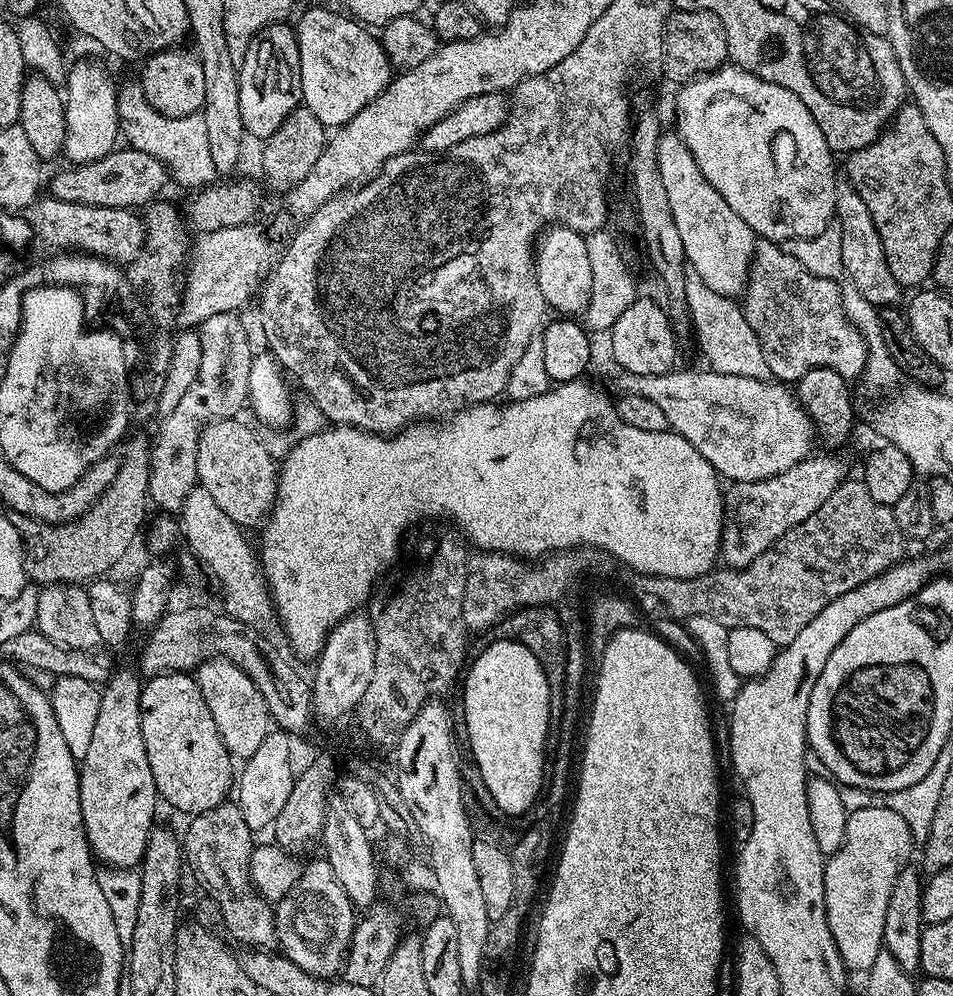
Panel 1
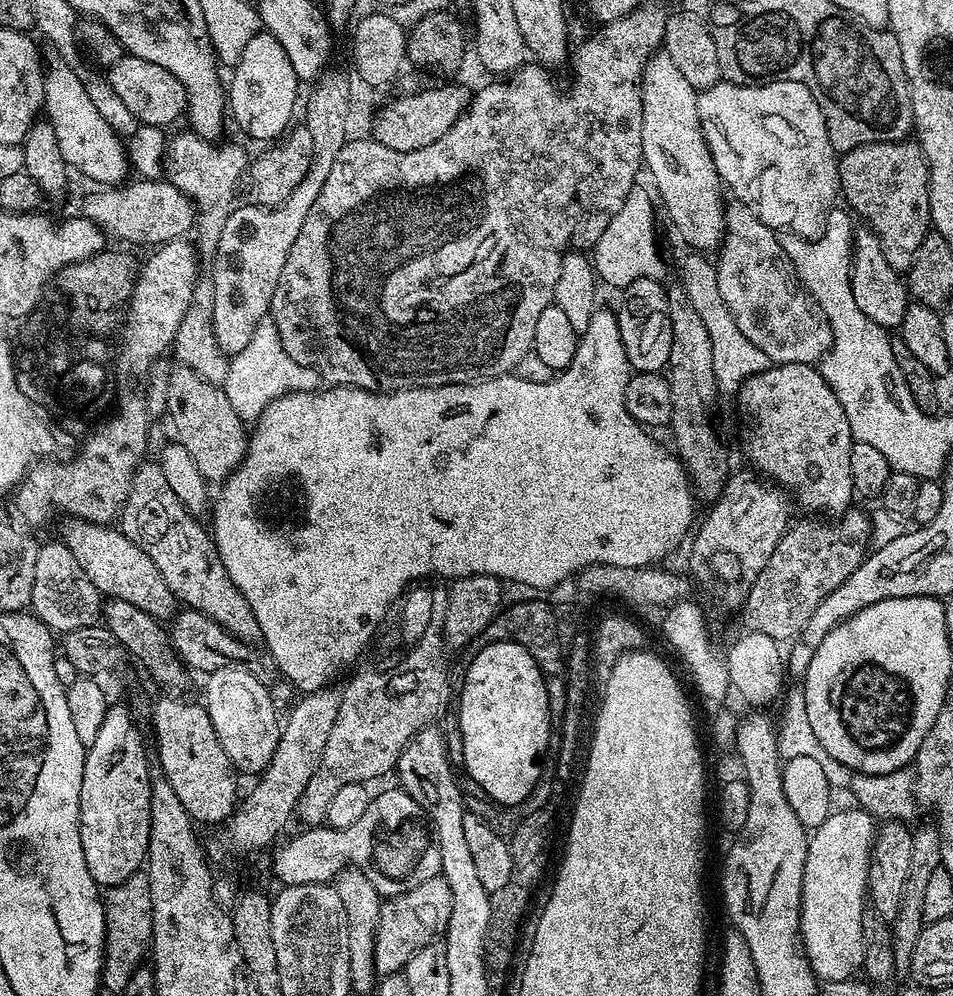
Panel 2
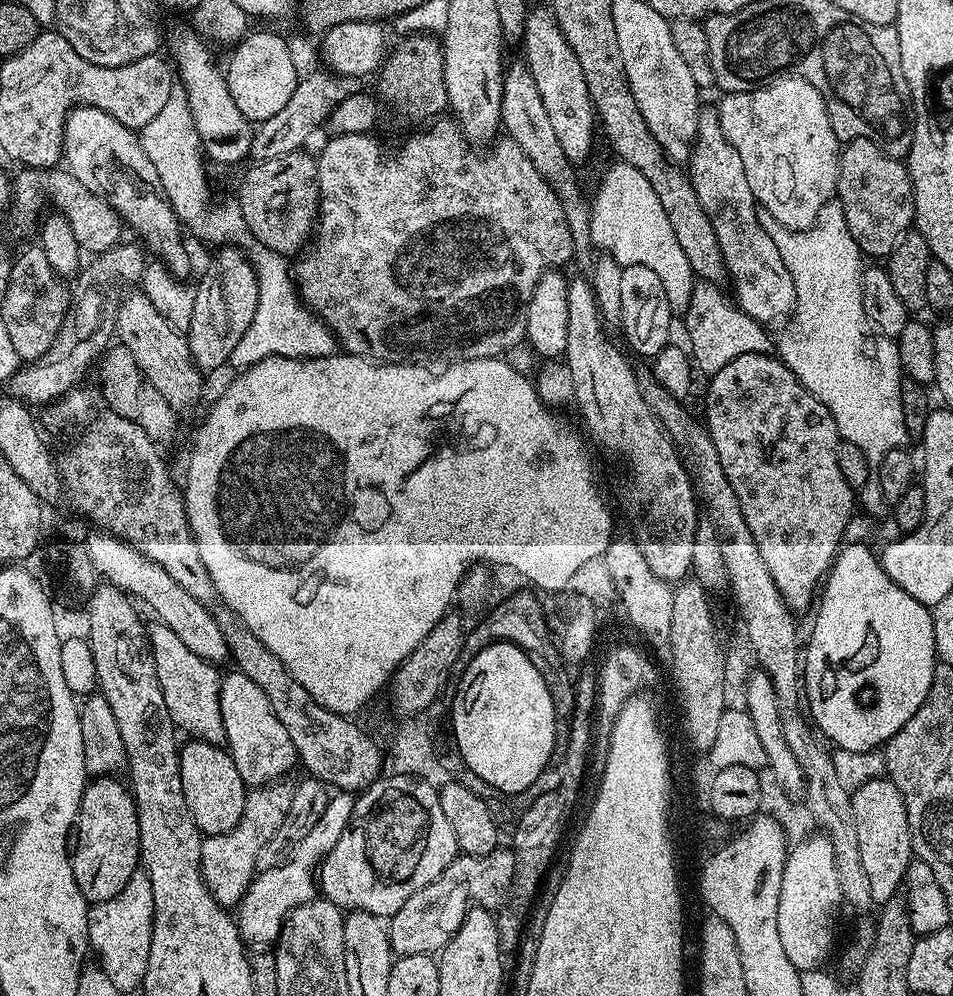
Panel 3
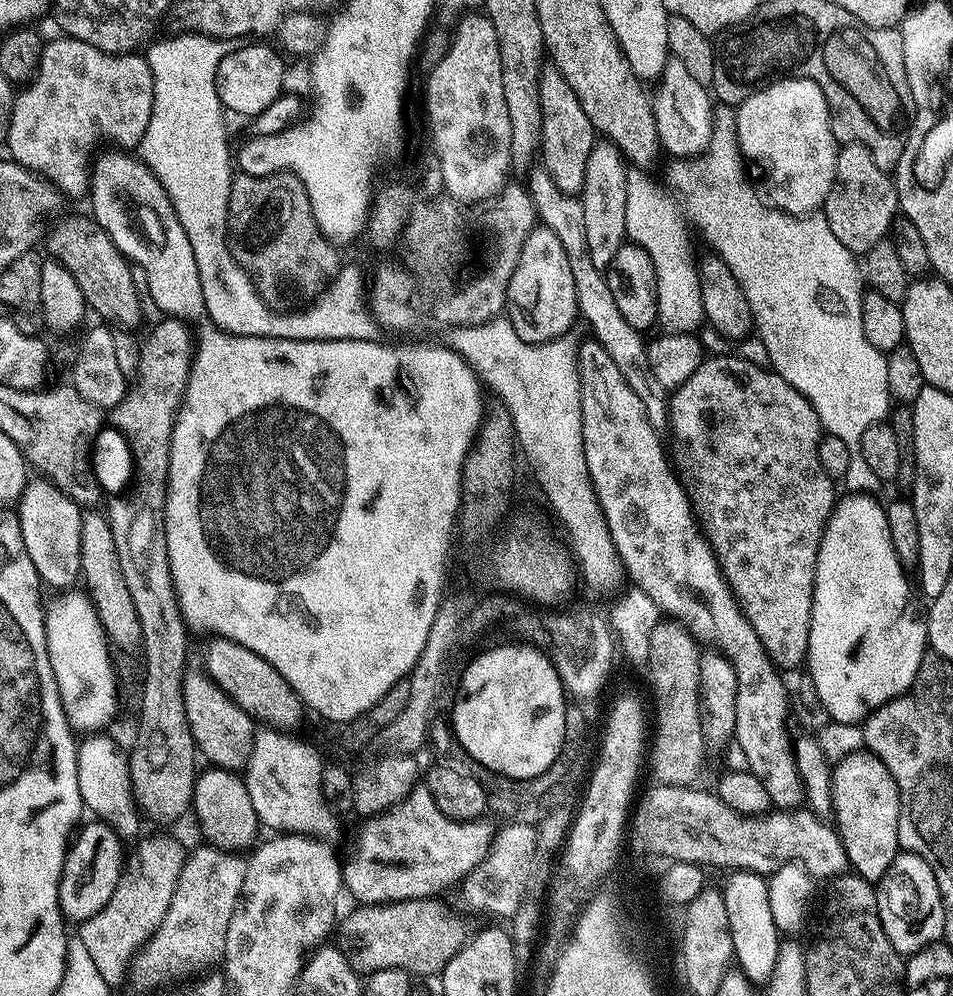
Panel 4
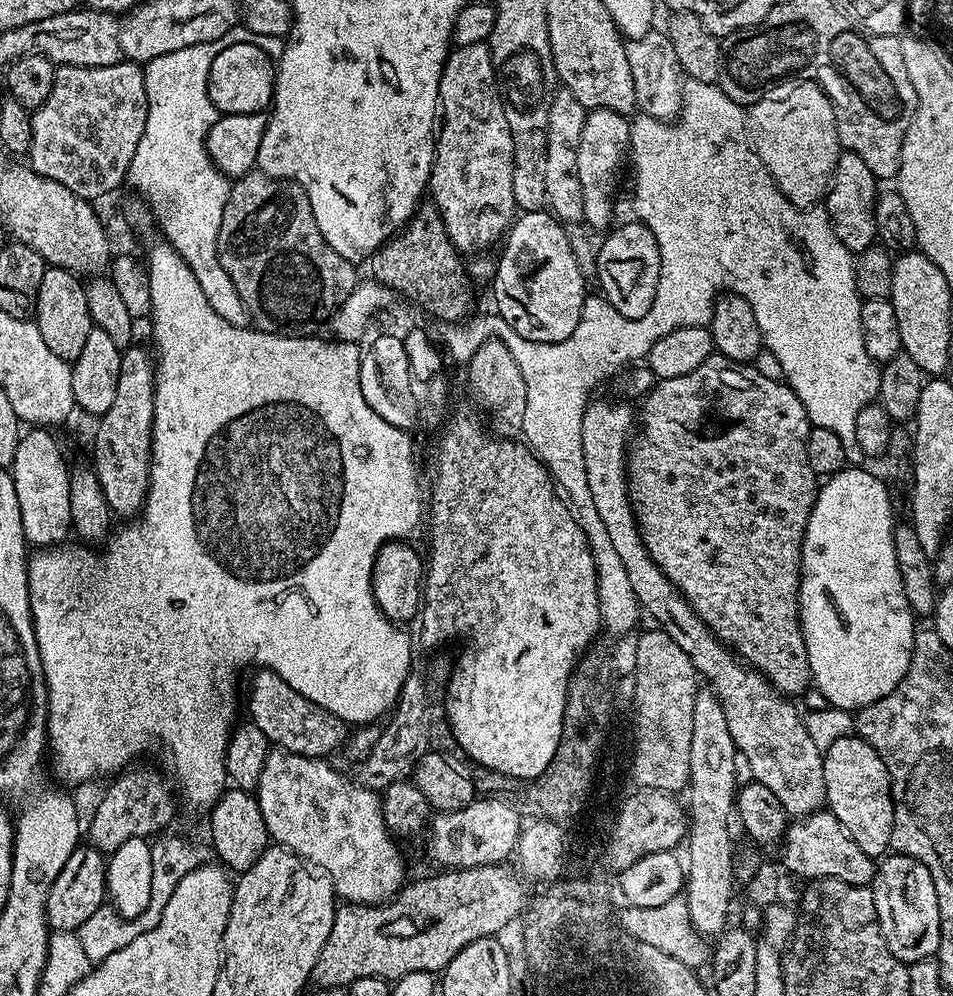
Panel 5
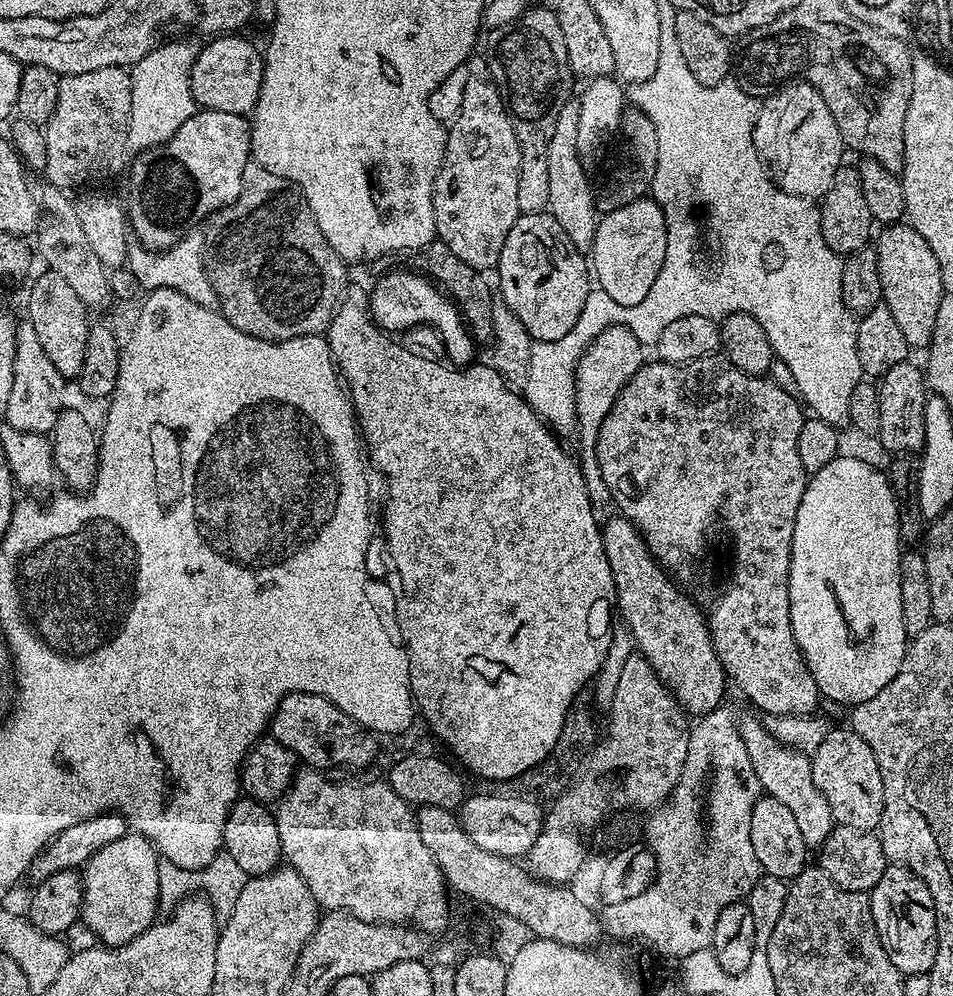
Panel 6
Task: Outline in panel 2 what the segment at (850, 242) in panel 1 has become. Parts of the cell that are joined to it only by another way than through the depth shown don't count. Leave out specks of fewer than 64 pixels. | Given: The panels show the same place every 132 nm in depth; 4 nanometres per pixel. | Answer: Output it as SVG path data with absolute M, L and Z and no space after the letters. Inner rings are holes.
M860 226L855 229L852 238L852 277L850 278L850 290L854 290L854 302L870 322L878 322L885 330L899 329L902 318L906 318L906 310L910 303L907 283L902 279L901 273L896 272L886 262L886 254L882 254L882 242L878 234L874 234L871 228Z

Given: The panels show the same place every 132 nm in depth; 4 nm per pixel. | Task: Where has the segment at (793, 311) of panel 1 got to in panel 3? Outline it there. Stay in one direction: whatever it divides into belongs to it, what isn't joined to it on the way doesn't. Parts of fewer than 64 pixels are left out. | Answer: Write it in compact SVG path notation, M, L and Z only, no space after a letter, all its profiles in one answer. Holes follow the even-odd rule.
M701 111L698 118L696 142L692 146L692 155L686 161L690 169L690 179L694 186L694 194L698 194L698 202L702 202L702 210L706 210L706 218L714 228L714 238L718 238L718 250L722 252L722 262L727 283L732 283L731 295L736 307L742 309L750 318L765 326L779 325L791 317L796 307L796 291L794 280L790 278L790 270L782 262L782 254L778 254L778 246L774 246L774 238L760 224L760 212L754 194L750 190L750 182L746 182L746 170L742 170L742 158L728 139L722 134L720 117L715 111Z

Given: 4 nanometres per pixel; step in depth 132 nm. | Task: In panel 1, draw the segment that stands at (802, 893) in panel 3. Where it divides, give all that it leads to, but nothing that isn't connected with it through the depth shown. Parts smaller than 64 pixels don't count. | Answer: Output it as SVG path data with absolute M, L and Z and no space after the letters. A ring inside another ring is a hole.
M871 806L864 809L854 810L847 813L848 821L845 824L844 841L835 853L829 855L824 861L824 902L826 904L826 922L830 926L830 934L834 938L834 946L838 950L838 954L842 958L845 969L851 970L853 973L867 973L870 966L874 966L874 958L884 949L884 927L886 926L886 906L890 902L890 890L894 890L894 882L898 878L901 868L909 863L908 855L914 848L912 831L907 826L905 818L900 814L896 814L894 810L885 806Z

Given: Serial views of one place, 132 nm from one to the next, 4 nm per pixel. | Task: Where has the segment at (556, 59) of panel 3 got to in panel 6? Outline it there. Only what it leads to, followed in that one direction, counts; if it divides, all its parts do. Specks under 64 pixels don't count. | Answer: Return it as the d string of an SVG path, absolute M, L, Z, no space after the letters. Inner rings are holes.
M570 99L566 102L566 106L562 106L554 122L554 138L550 138L550 202L547 211L552 213L558 226L566 230L566 238L574 242L578 251L588 254L594 246L598 213L594 188L588 185L588 176L584 173L585 161L580 155L578 146L579 113L579 99Z

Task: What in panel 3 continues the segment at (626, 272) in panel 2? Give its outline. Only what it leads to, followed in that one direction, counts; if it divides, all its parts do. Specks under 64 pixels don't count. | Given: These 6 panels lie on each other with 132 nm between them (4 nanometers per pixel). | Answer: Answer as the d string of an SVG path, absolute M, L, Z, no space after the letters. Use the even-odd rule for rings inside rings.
M623 162L615 163L603 178L596 201L590 204L593 245L610 250L612 259L621 266L646 266L654 270L662 278L673 313L683 314L694 283L690 262L686 262L686 254L682 254L682 246L678 246L678 238L674 238L674 230L666 219L666 210L662 210L662 202L658 202L658 194L654 194L654 186L650 186L642 170L634 170L634 166Z

